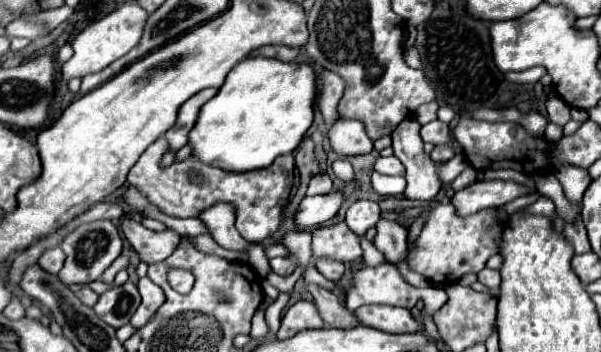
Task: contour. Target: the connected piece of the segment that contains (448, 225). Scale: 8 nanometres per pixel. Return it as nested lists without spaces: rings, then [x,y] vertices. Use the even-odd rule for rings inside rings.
[[[436,203],[430,217],[416,239],[416,247],[408,251],[408,265],[412,271],[424,275],[436,285],[456,283],[466,273],[478,273],[486,261],[500,251],[500,235],[504,225],[498,219],[498,209],[482,209],[474,215],[460,217],[452,203]]]

